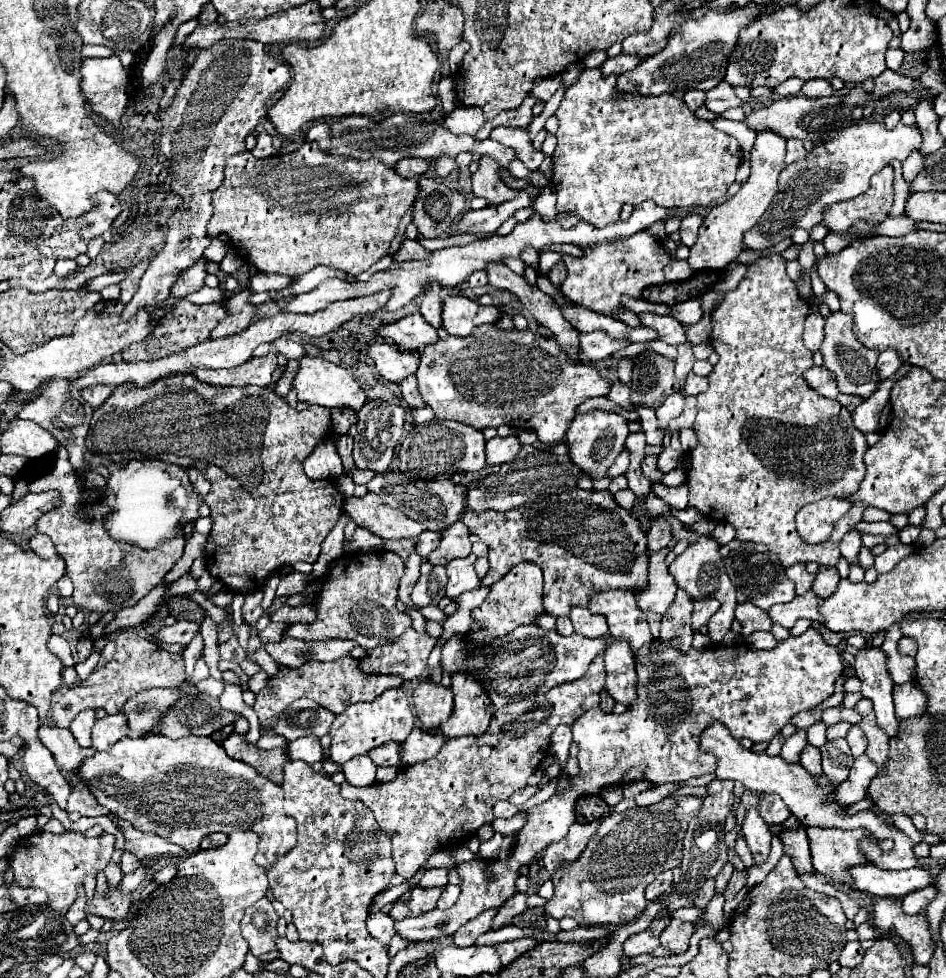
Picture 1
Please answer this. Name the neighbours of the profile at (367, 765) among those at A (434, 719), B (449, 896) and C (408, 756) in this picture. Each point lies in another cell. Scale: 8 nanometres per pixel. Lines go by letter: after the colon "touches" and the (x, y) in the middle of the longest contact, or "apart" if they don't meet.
A: apart
B: apart
C: apart

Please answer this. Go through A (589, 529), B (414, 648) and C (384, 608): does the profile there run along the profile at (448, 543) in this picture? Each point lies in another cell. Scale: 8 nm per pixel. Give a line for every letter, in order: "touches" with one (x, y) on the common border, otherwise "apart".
A: touches (465, 525)
B: apart
C: apart

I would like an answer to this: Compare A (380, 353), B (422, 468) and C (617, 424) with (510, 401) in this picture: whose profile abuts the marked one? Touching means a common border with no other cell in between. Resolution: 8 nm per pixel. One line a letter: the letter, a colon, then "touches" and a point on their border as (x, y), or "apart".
A: touches (418, 362)
B: touches (459, 421)
C: touches (568, 427)

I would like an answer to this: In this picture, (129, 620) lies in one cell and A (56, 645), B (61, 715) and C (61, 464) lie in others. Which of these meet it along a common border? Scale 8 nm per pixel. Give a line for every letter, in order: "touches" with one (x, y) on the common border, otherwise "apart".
A: apart
B: touches (124, 628)
C: touches (139, 600)

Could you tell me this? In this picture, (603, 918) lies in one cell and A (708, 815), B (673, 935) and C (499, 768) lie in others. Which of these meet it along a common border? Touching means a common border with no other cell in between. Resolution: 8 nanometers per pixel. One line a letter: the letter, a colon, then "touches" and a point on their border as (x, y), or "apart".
A: touches (685, 832)
B: apart
C: apart

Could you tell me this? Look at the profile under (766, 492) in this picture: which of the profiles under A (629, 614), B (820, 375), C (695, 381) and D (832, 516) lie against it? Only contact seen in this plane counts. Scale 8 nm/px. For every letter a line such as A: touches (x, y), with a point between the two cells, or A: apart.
A: apart
B: touches (813, 388)
C: touches (707, 387)
D: touches (834, 525)

